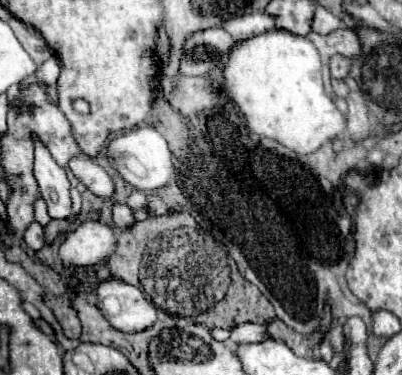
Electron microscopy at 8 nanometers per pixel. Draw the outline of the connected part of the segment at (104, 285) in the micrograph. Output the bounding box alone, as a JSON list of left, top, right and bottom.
[97,280,157,332]

